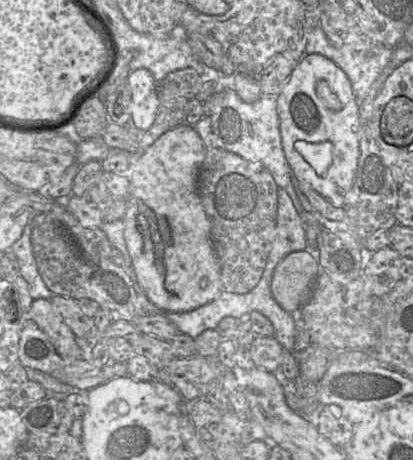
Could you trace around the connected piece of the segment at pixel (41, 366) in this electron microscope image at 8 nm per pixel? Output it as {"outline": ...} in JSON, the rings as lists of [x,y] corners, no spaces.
{"outline":[[[35,299],[27,314],[27,320],[20,334],[19,362],[26,368],[33,368],[47,374],[83,358],[77,337],[64,322],[50,300]]]}

